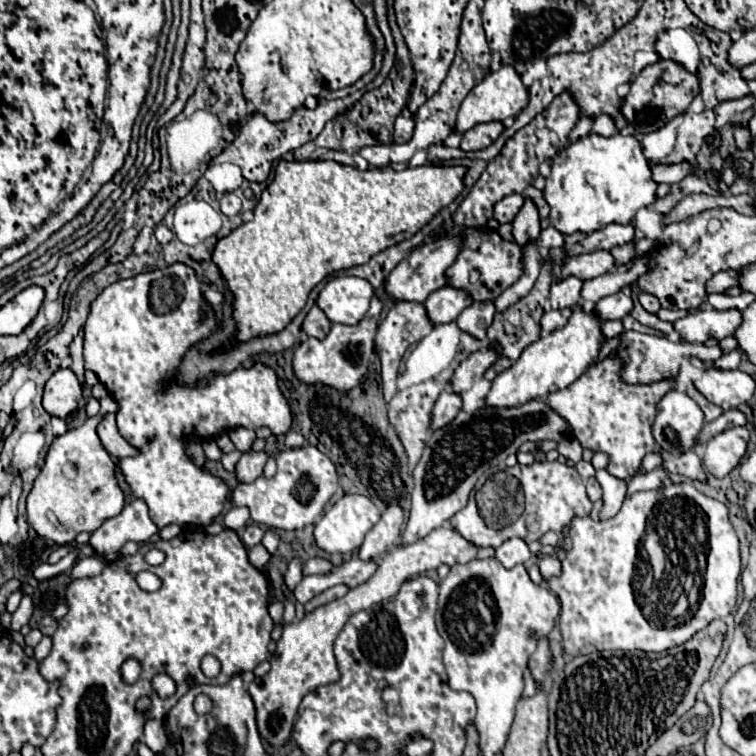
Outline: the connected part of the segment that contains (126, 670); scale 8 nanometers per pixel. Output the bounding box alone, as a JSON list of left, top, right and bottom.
[121,659,141,685]

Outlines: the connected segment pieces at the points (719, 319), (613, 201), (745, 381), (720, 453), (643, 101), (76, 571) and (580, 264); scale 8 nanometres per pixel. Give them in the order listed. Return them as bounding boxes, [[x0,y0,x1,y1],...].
[[675,307,743,343],[543,133,657,233],[695,369,755,409],[703,427,749,477],[623,59,699,133],[71,557,105,579],[557,251,615,281]]

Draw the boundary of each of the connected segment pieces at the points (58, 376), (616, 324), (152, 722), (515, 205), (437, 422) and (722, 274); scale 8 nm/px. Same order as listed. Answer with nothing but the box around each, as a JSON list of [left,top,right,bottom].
[[43,369,83,419],[601,320,624,341],[143,719,167,753],[495,195,523,223],[431,391,463,429],[707,271,737,293]]

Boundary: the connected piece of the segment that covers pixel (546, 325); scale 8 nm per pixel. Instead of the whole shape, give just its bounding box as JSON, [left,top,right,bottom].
[541,311,567,331]

